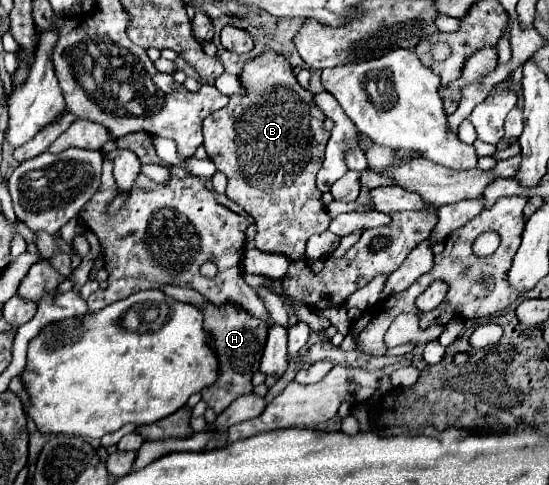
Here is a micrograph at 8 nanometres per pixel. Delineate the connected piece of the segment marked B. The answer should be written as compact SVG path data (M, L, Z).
M264 52L256 60L250 60L242 70L240 80L248 94L230 96L226 108L216 110L204 120L204 148L216 168L228 176L226 196L254 218L258 228L254 238L256 248L284 254L290 262L298 262L304 258L308 238L324 232L332 220L322 204L322 192L316 188L316 174L324 162L324 146L330 138L330 132L324 130L326 118L312 106L312 94L298 84L290 64L280 54Z

